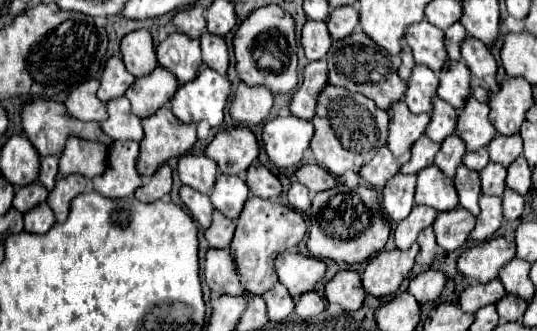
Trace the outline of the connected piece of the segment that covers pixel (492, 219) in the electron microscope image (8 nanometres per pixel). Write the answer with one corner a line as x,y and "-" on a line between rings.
481,196
479,198
481,214
477,216
477,224
473,228
473,234
469,234
471,240
483,242
495,234
495,230
501,226
503,214
501,214
501,198
497,196

